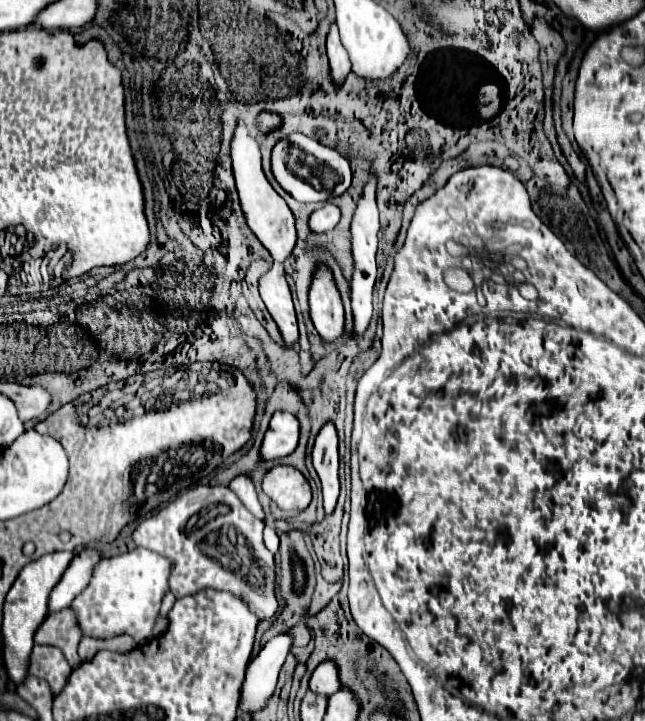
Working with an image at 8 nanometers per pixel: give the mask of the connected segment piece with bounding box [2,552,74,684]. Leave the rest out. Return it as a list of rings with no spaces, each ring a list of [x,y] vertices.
[[[52,552],[46,554],[38,560],[32,560],[16,578],[16,582],[12,584],[6,602],[4,602],[4,624],[2,624],[2,642],[4,642],[4,664],[6,664],[6,672],[10,676],[10,680],[14,684],[20,684],[26,678],[26,668],[28,668],[28,658],[30,658],[30,650],[34,646],[32,636],[36,632],[36,628],[42,624],[42,620],[46,618],[46,610],[48,610],[48,594],[50,590],[58,584],[58,580],[62,578],[66,564],[70,564],[72,560],[72,552]]]

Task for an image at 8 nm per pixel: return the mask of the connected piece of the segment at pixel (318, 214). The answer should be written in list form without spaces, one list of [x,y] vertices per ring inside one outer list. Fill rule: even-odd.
[[[324,204],[322,208],[314,210],[310,216],[310,230],[316,234],[324,234],[328,230],[334,230],[334,226],[340,222],[340,208],[336,204]]]

